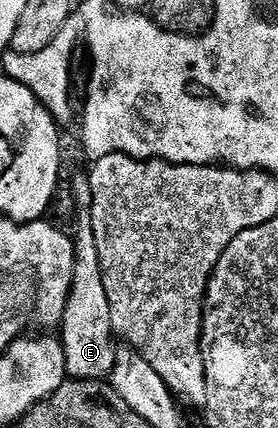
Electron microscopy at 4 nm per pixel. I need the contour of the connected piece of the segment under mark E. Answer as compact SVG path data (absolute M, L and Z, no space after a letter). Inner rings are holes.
M79 176L71 187L73 195L72 221L67 225L68 232L74 240L77 259L72 275L72 291L69 293L68 306L65 308L61 324L61 342L66 354L67 373L74 380L104 380L108 378L117 364L119 352L111 303L107 298L103 271L98 262L98 245L93 225L93 191L88 176ZM91 261L91 263L85 263Z

